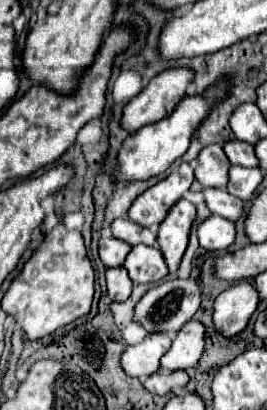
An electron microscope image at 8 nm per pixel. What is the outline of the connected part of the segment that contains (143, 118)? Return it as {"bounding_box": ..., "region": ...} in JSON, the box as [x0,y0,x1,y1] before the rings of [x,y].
{"bounding_box":[120,68,194,134],"region":[[[188,68],[164,70],[150,84],[134,96],[122,110],[120,126],[132,134],[142,126],[164,120],[172,114],[176,104],[186,96],[186,88],[192,84],[194,72]]]}

